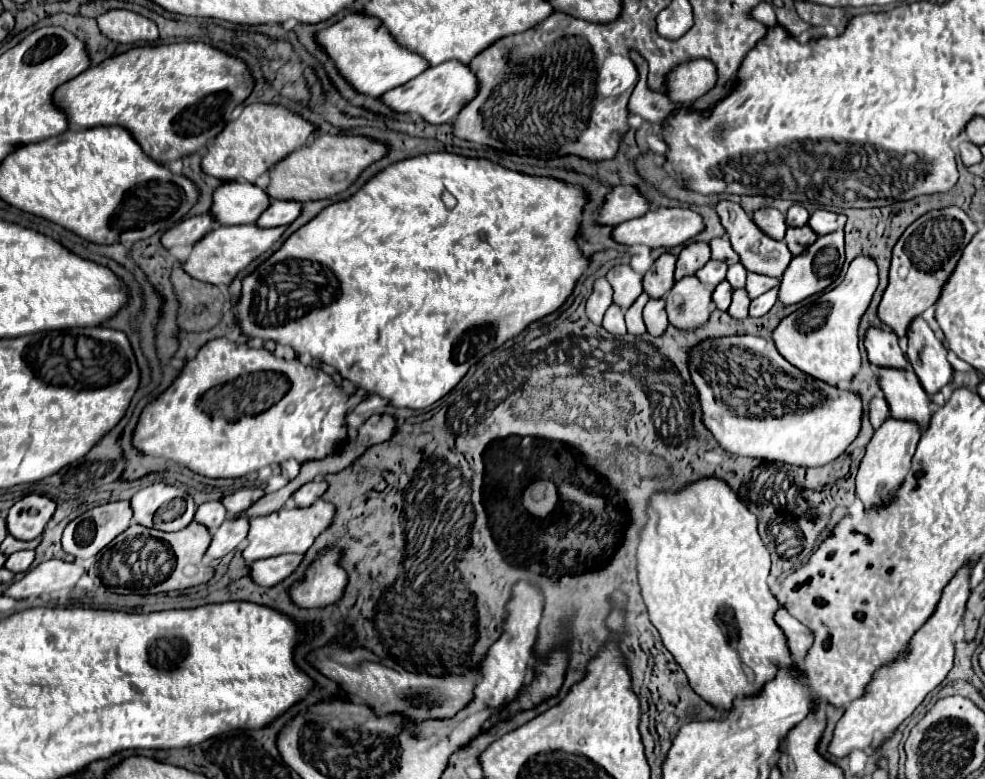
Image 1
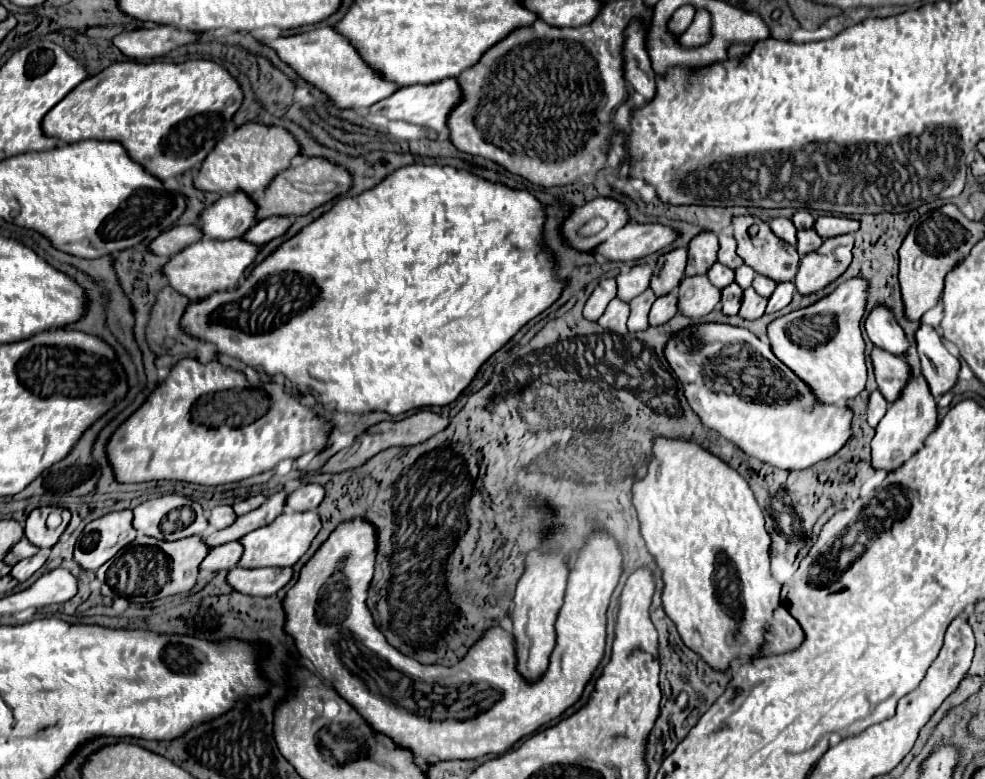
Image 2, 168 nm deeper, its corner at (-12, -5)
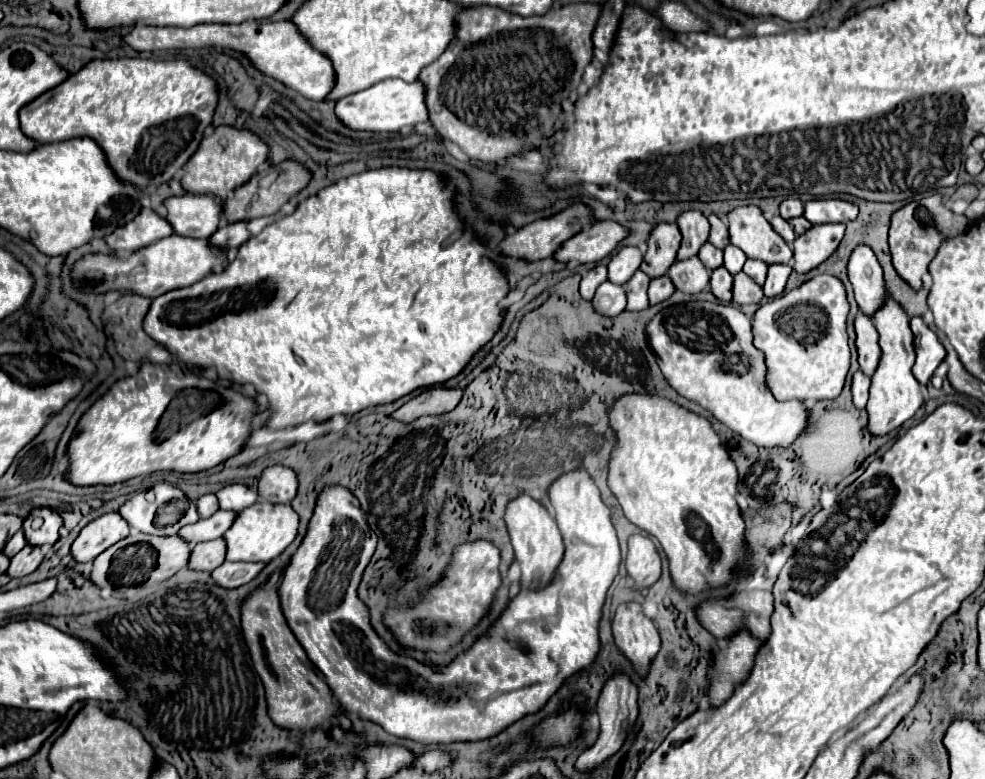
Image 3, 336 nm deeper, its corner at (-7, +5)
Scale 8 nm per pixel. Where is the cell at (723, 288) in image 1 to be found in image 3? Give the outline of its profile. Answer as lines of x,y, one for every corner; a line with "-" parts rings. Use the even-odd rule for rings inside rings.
718,268
712,272
712,278
710,278
710,286
712,286
712,294
724,302
724,304
730,304
732,302
732,274
724,268

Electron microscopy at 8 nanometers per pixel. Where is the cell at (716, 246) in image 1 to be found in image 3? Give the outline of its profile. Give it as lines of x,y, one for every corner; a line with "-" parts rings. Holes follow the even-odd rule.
708,216
708,220
710,220
710,244
714,244
716,248
720,248
720,250
724,250
726,248
726,244
730,244
730,240
728,240
728,226
718,218
718,216

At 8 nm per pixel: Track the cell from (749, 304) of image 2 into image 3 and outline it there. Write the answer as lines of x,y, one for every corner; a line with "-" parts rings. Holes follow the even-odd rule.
738,272
734,276
732,294
734,294
736,304
758,304
764,298
762,288
750,276
746,276
744,272

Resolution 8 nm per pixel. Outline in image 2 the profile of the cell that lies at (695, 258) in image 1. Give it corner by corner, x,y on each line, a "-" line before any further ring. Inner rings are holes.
703,230
697,236
693,236
693,240
689,242
689,262
685,274
707,274
707,270
717,262
717,250
719,242
713,232

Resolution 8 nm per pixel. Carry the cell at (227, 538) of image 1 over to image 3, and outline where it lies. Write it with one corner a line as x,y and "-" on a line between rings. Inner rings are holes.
210,540
210,542
200,542
194,546
188,568
192,570
208,570
212,572
218,564
226,560
226,540

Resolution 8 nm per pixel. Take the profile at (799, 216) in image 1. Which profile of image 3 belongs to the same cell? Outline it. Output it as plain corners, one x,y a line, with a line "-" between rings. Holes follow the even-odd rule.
788,196
782,204
780,204
780,214
790,220
790,218
796,218
796,216
802,216
804,214
804,204
798,196

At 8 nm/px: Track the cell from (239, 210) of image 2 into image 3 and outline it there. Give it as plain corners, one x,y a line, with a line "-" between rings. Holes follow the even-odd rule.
184,194
166,200
166,218
176,234
192,238
210,238
222,218
222,202
212,194

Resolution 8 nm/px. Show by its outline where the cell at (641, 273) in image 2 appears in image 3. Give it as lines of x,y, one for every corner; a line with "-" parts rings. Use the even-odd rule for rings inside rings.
632,246
620,248
608,264
608,280
614,284
626,284
640,268
642,260
644,260
644,254
638,248
632,248

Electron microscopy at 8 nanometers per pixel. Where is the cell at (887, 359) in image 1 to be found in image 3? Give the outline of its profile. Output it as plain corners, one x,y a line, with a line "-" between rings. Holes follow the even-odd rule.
858,246
848,262
848,276
854,286
854,296
860,310
872,318
886,302
886,286
882,278
882,266
878,264
872,248

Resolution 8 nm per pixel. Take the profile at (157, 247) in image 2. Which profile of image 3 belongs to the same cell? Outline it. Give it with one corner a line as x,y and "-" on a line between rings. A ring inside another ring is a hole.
144,208
142,214
138,214
138,218
134,218
134,222
128,222
126,226
120,226
118,230
114,230
114,234
110,234
110,238
106,238
108,246
116,252
136,252
142,250
166,236
172,236
174,228
170,226
170,222
162,216
158,216
154,210

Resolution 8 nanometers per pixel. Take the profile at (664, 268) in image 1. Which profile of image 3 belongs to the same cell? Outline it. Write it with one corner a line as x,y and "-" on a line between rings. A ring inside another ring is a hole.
656,224
648,240
648,252
640,266
650,278
660,278
676,262
676,252
680,248
680,230
676,224

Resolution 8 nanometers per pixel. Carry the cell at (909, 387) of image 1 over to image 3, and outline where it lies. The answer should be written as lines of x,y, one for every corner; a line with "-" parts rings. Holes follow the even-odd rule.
858,312
854,328
856,328
856,346
858,346
860,368
864,374
868,374
872,378
880,364
880,358
882,358
882,350
878,344
878,338
880,338
878,330
874,328
872,320
866,318
862,312

